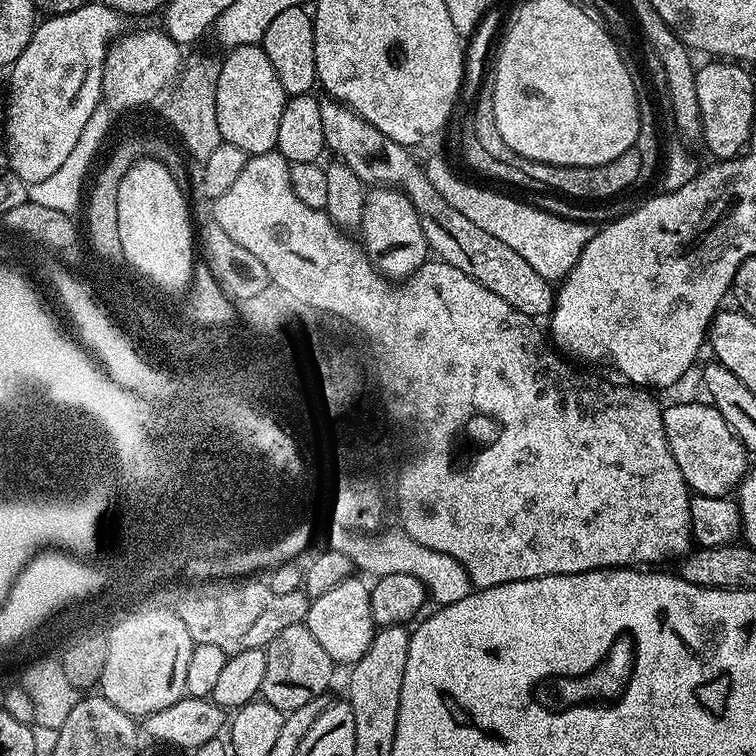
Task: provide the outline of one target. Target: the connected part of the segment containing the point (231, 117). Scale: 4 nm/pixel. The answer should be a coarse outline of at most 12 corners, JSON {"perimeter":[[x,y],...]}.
{"perimeter":[[260,44],[220,60],[223,143],[273,151],[286,99]]}

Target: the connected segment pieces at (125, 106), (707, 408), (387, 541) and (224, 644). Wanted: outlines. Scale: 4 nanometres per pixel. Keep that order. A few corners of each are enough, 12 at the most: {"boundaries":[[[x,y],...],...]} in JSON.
{"boundaries":[[[167,32],[112,41],[100,94],[113,114],[158,99],[179,77]],[[711,403],[662,410],[695,495],[728,496],[750,454]],[[335,522],[327,547],[369,577],[422,581],[440,606],[474,591],[459,562],[403,527],[357,534]],[[197,583],[174,604],[193,645],[267,649],[308,619],[304,590]]]}

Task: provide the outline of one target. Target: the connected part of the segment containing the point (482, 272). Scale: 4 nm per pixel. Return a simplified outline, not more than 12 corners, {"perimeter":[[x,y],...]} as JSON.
{"perimeter":[[321,99],[325,149],[404,192],[429,249],[527,316],[553,285],[434,190],[405,145]]}

